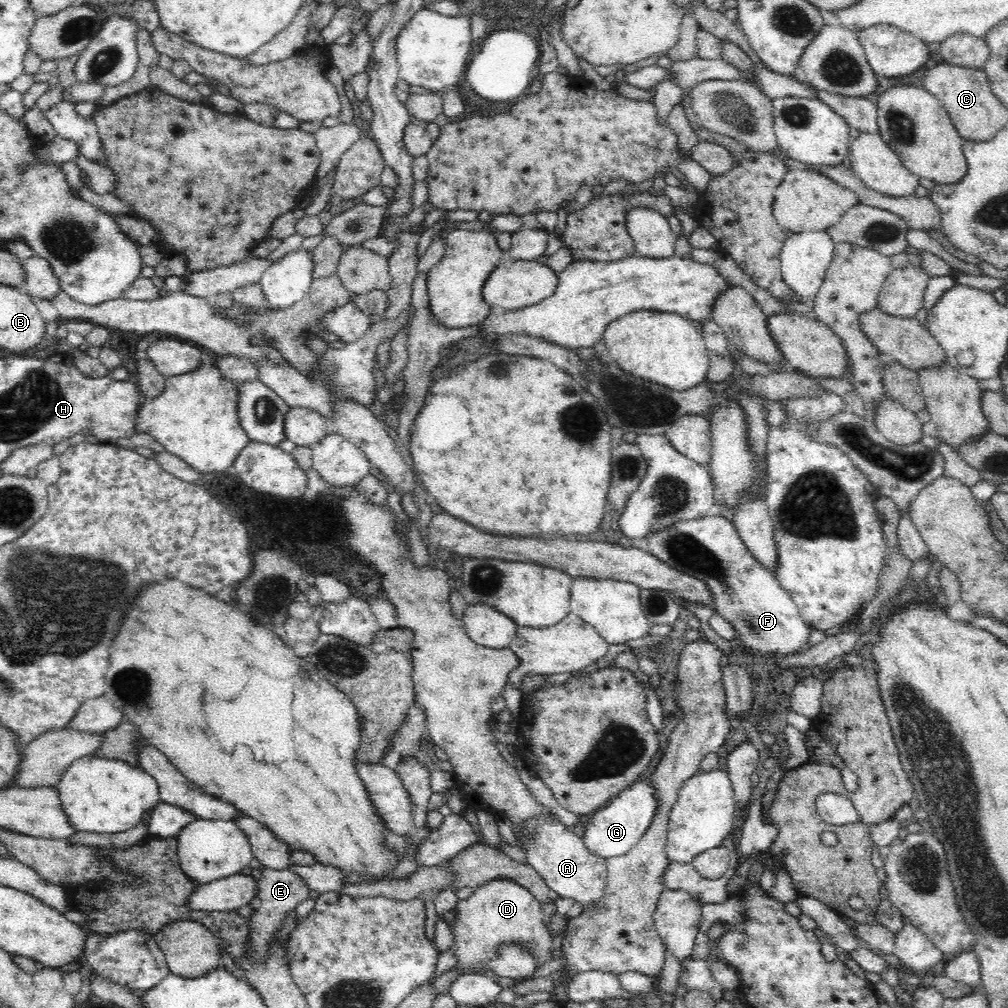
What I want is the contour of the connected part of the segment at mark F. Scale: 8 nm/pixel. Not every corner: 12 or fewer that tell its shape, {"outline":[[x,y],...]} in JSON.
{"outline":[[714,512],[637,544],[703,580],[752,654],[812,628],[735,525]]}

